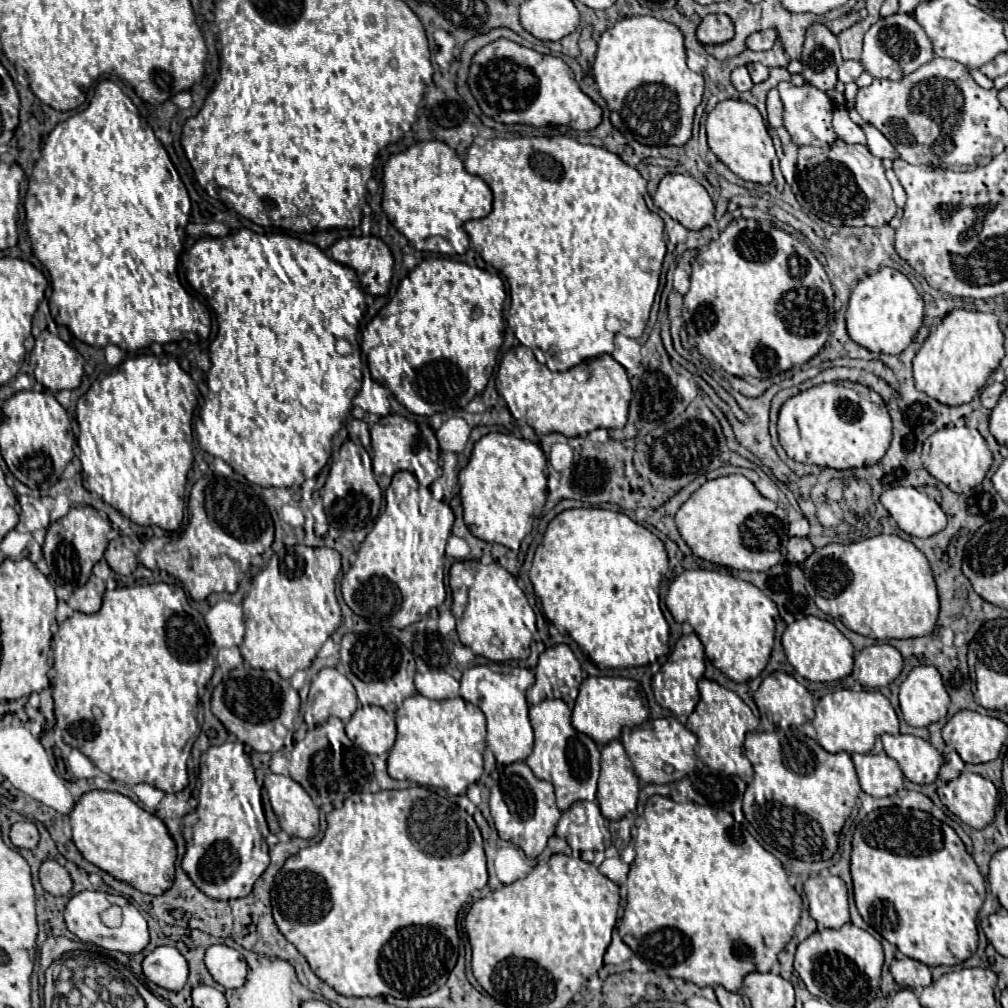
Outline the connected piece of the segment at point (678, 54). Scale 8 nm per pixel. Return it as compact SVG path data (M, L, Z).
M626 17L598 39L594 79L608 103L612 125L642 145L684 145L692 137L694 109L702 101L704 79L686 67L682 31L654 17Z

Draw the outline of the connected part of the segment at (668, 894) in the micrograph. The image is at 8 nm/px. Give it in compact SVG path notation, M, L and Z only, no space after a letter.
M652 795L648 799L646 807L644 807L644 815L642 815L642 821L638 825L638 835L634 839L634 851L636 851L636 857L630 865L630 875L628 875L628 881L626 881L626 885L628 885L628 905L624 907L624 917L620 921L618 933L620 933L622 941L634 951L634 955L640 957L648 965L648 969L652 969L654 973L670 975L670 977L682 977L686 981L692 981L698 987L722 985L728 991L738 991L742 987L742 979L748 973L752 973L752 971L766 973L766 971L772 969L772 965L776 963L776 955L792 939L794 927L800 921L802 899L794 891L794 887L788 883L788 875L786 875L782 863L772 853L768 853L740 823L736 823L734 817L728 811L698 805L698 803L692 803L692 801L676 803L670 797Z

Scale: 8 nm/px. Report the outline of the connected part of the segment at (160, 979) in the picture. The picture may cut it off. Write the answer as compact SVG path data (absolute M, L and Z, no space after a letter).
M158 947L154 949L142 963L144 975L156 983L158 987L164 987L168 991L180 991L184 989L190 969L186 959L176 947Z

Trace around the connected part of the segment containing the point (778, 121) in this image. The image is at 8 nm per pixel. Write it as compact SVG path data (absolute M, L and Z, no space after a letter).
M770 89L768 93L768 101L766 101L766 107L768 107L768 123L776 129L782 125L782 115L784 115L784 103L778 95L778 89Z

